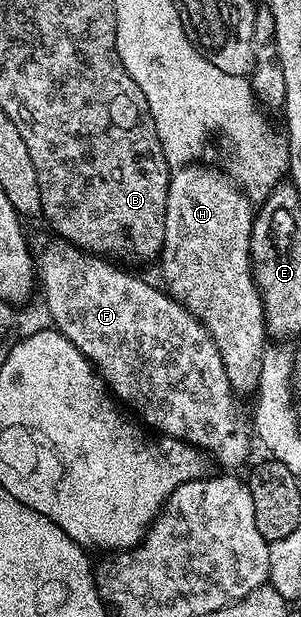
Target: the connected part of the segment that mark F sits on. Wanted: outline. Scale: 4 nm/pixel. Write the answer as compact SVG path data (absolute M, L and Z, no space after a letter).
M43 243L33 251L37 283L41 291L43 287L43 297L47 301L45 309L50 314L54 330L77 345L79 352L99 372L112 396L124 408L132 407L152 432L199 448L214 462L216 459L225 467L223 469L241 466L251 451L253 435L248 420L246 423L239 412L237 392L229 385L221 353L207 330L166 290L121 271L117 268L120 266L104 258L55 243Z

